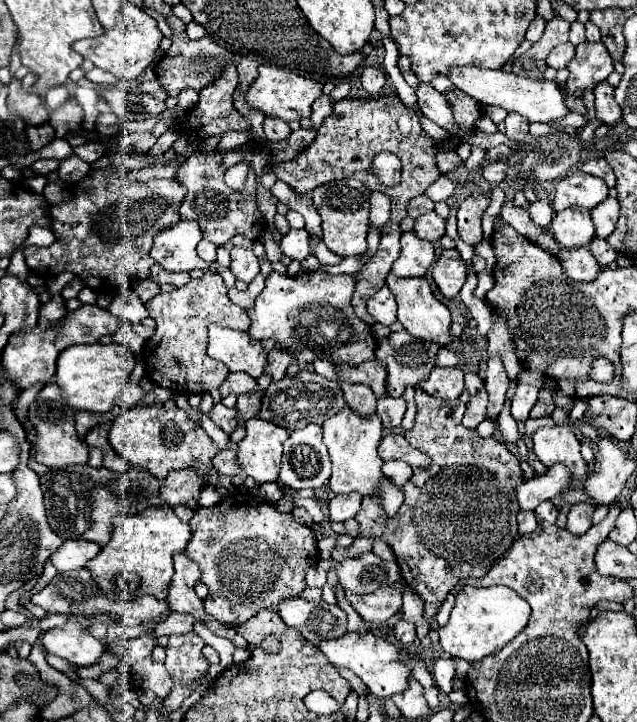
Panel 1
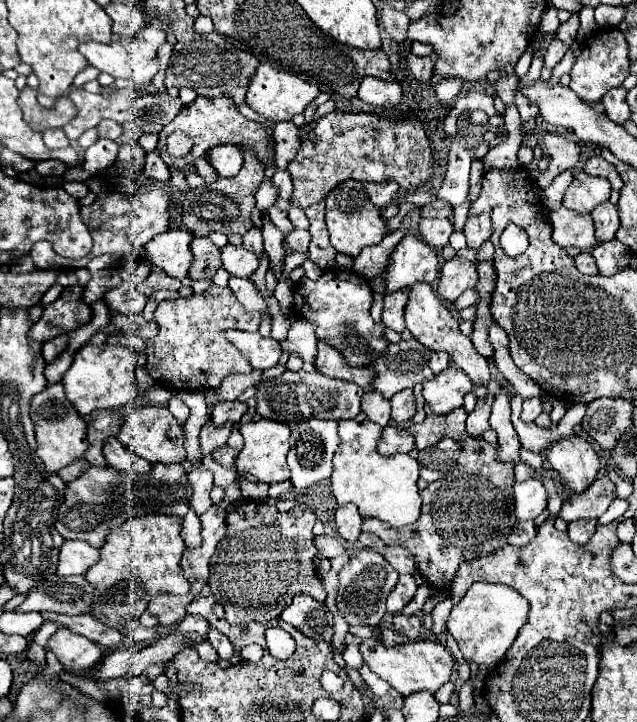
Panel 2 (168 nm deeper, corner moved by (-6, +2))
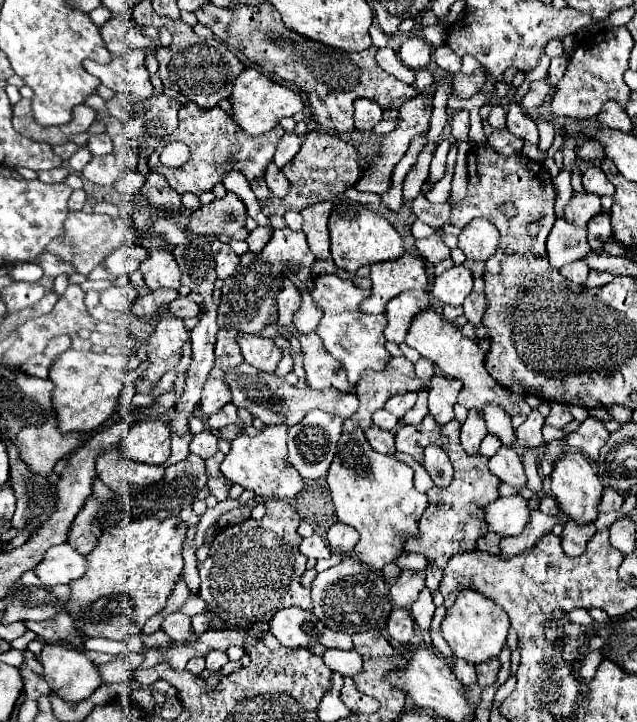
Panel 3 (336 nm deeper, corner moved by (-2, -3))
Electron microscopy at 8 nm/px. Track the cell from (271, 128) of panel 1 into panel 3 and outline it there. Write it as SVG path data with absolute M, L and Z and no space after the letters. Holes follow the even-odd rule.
M286 133L278 143L278 149L276 149L276 155L274 155L274 163L282 169L298 153L300 145L302 145L302 137L298 137L294 133Z

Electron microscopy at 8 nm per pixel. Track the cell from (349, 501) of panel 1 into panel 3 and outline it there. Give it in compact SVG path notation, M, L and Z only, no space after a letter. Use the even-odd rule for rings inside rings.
M334 523L326 535L326 541L334 553L348 555L348 553L352 553L354 543L358 541L358 531L344 523Z

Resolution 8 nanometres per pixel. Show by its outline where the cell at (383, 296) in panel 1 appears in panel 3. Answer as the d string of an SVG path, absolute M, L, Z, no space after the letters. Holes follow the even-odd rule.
M412 289L412 291L404 291L404 293L396 295L384 311L384 315L388 319L388 325L384 329L386 339L400 345L406 337L412 317L418 311L422 311L424 307L428 307L428 293L426 291Z

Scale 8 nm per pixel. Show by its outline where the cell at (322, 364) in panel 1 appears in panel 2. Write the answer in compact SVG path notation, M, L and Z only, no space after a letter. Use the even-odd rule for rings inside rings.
M296 316L292 322L292 328L288 330L288 338L280 344L282 350L288 350L290 354L300 354L304 362L314 362L316 358L316 326L302 316Z

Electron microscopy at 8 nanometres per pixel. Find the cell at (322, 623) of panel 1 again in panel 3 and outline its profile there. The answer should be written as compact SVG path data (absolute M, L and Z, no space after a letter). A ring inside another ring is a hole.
M288 607L278 611L270 621L270 633L284 647L308 647L320 641L324 623L312 615L312 611Z

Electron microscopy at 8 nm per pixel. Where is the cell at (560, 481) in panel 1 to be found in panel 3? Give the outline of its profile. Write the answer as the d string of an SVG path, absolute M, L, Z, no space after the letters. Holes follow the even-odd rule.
M522 495L500 497L486 507L490 531L500 535L520 535L530 521L530 503Z

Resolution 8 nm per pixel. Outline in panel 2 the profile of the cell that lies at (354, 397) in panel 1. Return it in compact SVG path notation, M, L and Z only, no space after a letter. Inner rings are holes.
M366 392L362 396L362 412L368 416L370 422L380 424L382 428L390 424L390 402L380 398L376 392Z

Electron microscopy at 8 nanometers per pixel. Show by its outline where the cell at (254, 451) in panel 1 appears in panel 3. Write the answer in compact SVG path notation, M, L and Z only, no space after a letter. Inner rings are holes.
M264 427L258 435L240 435L232 441L230 453L224 457L220 471L232 483L254 491L264 499L290 499L302 491L304 481L300 473L288 463L286 447L286 427Z

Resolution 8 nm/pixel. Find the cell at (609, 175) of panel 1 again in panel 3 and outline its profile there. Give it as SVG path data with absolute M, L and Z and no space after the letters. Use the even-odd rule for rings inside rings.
M588 167L582 173L582 185L586 191L590 193L598 193L598 195L614 195L614 185L608 181L608 177L604 175L604 171L600 167Z

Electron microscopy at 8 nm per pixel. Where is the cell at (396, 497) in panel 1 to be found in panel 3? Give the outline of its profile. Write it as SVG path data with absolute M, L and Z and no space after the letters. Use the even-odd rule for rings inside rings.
M354 429L352 433L342 433L342 437L338 441L338 449L336 449L336 459L332 461L326 479L328 479L328 489L332 495L334 507L336 507L338 521L352 525L360 533L360 541L354 547L354 555L362 563L366 563L378 571L386 563L390 563L398 555L402 555L402 545L408 537L418 535L418 521L420 521L420 515L424 513L424 509L428 507L428 497L414 489L414 471L408 465L400 463L396 457L374 451L368 445L362 429Z

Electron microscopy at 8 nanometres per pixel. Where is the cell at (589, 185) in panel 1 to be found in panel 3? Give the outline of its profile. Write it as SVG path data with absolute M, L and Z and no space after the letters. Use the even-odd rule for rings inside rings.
M584 191L584 193L574 193L564 211L566 211L566 219L568 219L570 223L574 223L574 225L578 225L578 227L586 227L588 221L602 211L600 197L588 193L588 191Z

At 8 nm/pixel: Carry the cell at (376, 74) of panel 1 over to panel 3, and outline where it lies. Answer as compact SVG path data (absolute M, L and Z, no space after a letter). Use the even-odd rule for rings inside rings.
M356 99L354 101L354 123L356 129L364 129L370 131L374 129L374 125L382 119L384 109L380 109L380 105L372 99Z

